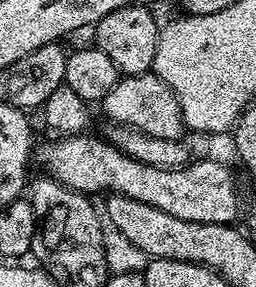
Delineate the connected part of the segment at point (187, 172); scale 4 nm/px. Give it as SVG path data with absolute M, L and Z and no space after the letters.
M90 134L60 135L36 147L34 159L42 170L57 183L75 192L114 194L145 202L145 206L157 206L173 218L185 218L185 222L234 225L239 216L239 188L235 176L219 160L195 160L182 168L161 170L161 166L145 166L124 152L118 152L106 139L97 140Z

